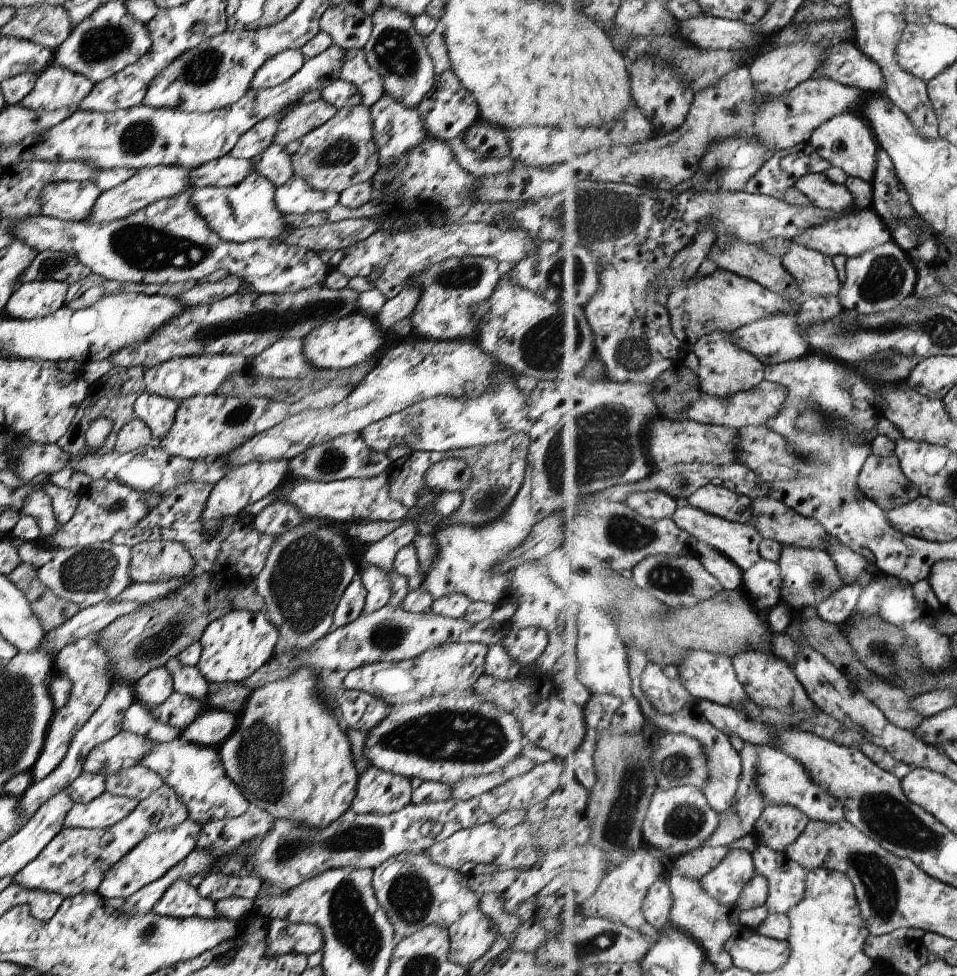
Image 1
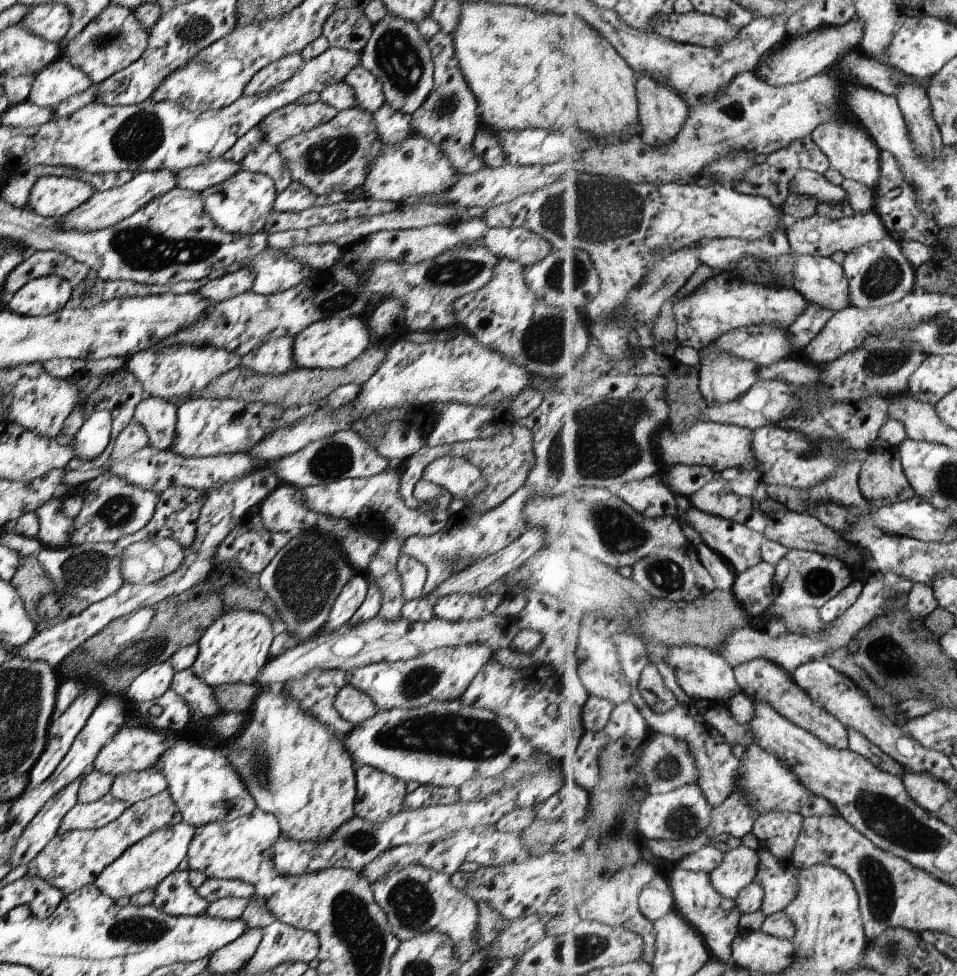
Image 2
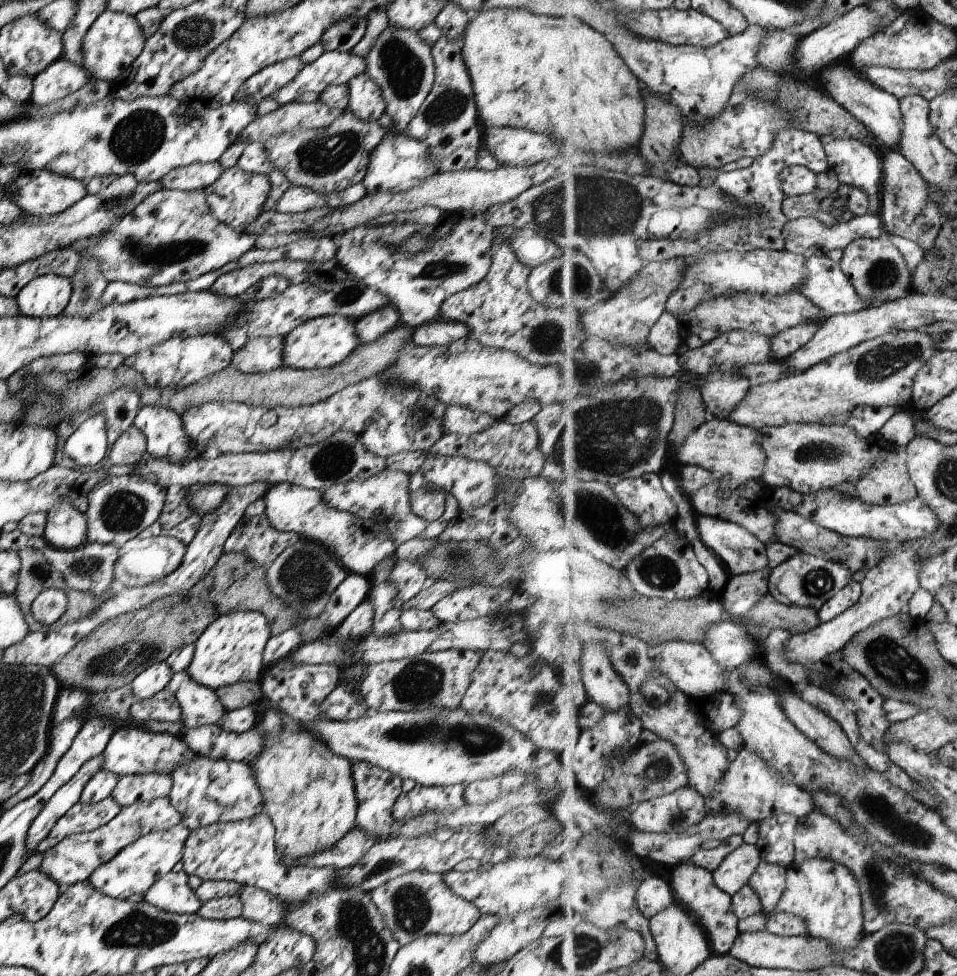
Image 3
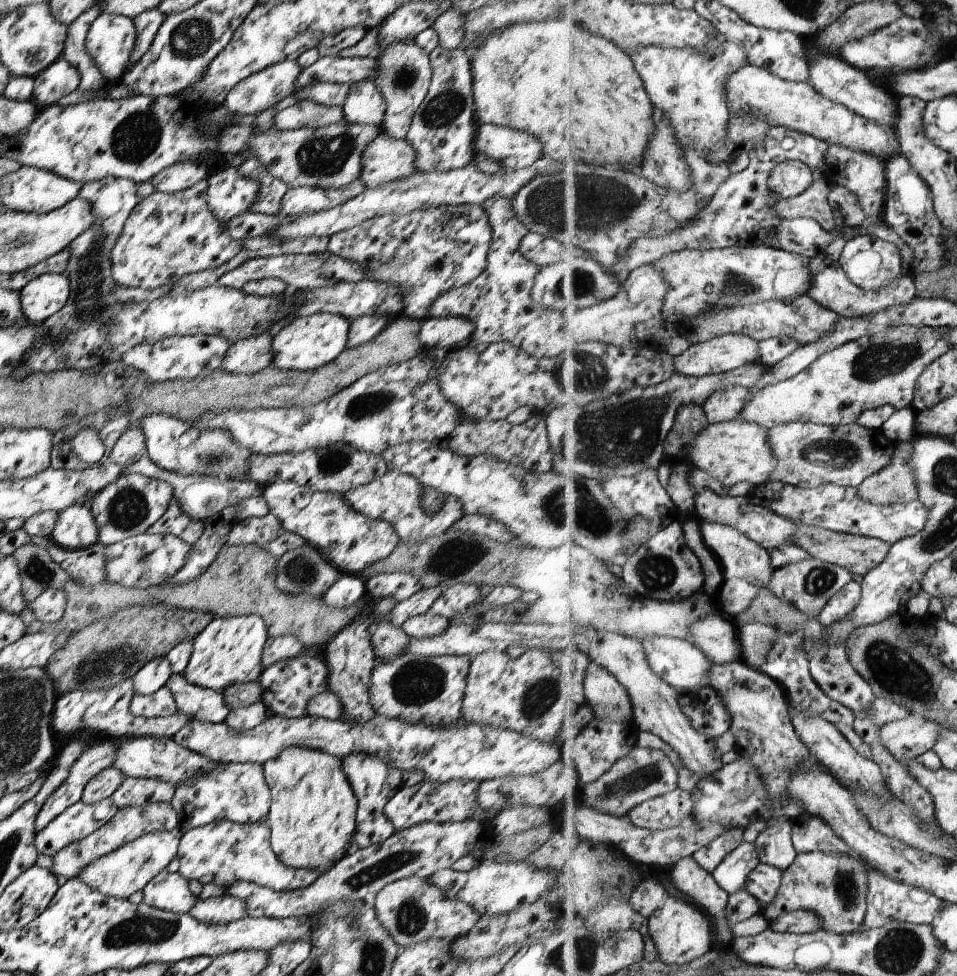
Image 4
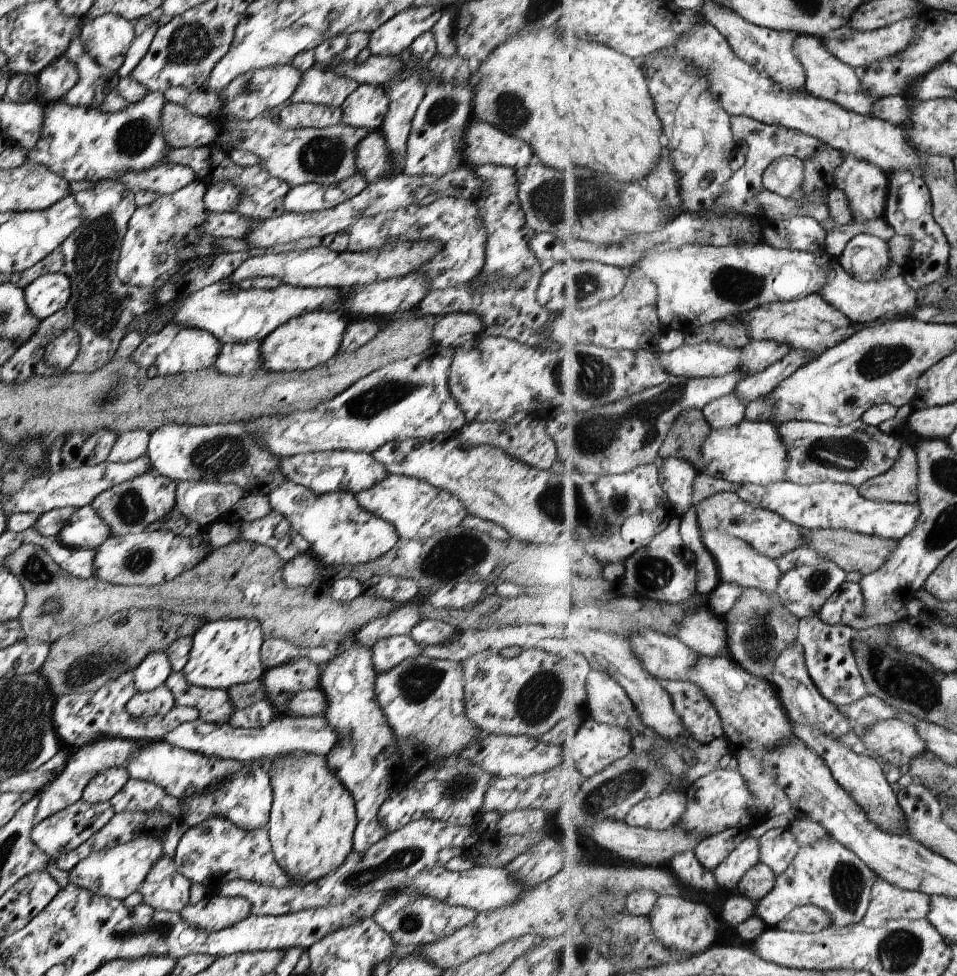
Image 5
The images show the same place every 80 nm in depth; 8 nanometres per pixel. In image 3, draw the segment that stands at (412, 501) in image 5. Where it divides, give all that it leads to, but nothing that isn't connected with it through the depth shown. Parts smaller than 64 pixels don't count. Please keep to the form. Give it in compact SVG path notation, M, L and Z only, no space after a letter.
M386 466L381 472L370 476L367 480L356 481L355 479L343 484L332 484L322 492L322 501L330 507L343 512L350 512L364 520L375 519L376 522L385 523L391 533L396 546L407 542L412 538L435 539L447 526L451 519L456 519L461 514L457 501L449 493L444 496L444 511L441 516L433 521L425 521L413 514L409 509L409 475L398 471L393 466Z

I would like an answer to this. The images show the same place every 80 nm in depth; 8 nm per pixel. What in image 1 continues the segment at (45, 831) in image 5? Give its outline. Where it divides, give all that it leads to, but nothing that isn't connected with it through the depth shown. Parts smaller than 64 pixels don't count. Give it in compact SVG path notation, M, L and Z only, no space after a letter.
M104 792L86 804L74 803L62 823L62 828L105 829L125 818L139 800Z

